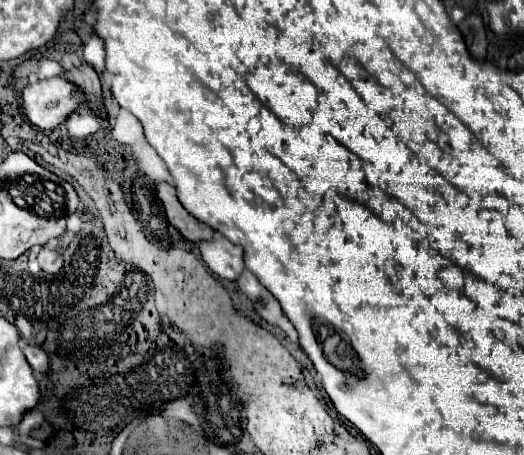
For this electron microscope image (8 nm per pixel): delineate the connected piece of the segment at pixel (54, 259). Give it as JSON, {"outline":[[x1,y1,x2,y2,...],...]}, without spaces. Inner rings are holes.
{"outline":[[41,248,37,260,39,260,41,270,45,270,49,274,55,274,63,266,63,256,57,254,57,252,53,252,53,250,49,250,49,248]]}

